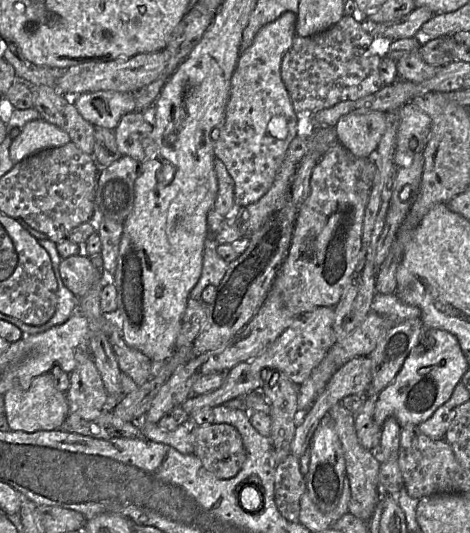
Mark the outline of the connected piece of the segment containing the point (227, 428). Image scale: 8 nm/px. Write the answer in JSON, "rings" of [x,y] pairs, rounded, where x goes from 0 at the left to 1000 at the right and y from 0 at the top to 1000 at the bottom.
{"rings":[[[487,795],[406,801],[413,852],[466,899],[496,897],[513,882],[523,846],[515,820]]]}

